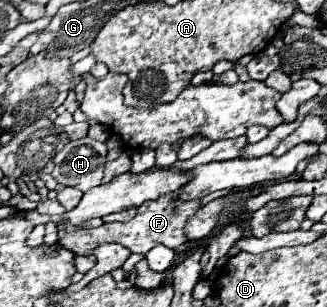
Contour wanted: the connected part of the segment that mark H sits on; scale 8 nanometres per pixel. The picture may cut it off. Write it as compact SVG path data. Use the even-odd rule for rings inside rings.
M85 136L79 142L67 142L53 158L53 178L63 186L75 186L81 192L101 184L107 146Z

